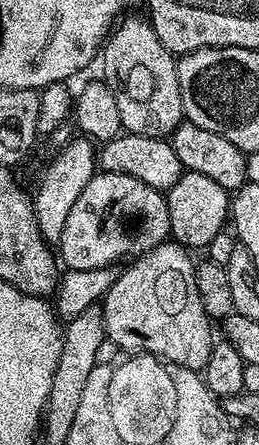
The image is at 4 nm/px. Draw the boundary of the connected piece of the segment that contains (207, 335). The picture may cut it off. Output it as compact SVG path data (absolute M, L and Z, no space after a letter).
M164 240L149 252L136 256L130 262L131 266L120 272L117 283L109 287L103 296L103 318L107 341L115 344L119 351L134 351L136 353L152 353L162 361L172 365L180 365L186 369L202 371L209 363L213 336L211 337L212 318L208 317L201 303L201 291L197 289L196 262L191 261L192 254L174 240Z

